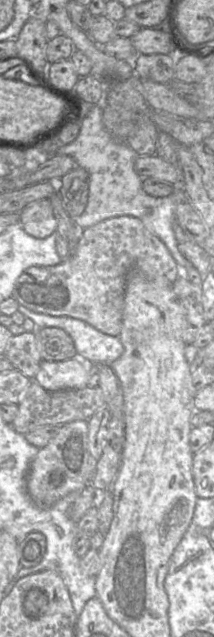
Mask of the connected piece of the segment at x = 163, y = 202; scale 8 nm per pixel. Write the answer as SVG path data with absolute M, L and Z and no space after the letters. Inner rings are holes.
M94 104L82 118L77 138L72 143L61 146L56 154L72 157L77 166L85 169L89 174L87 206L78 218L73 219L78 225L86 229L108 218L136 217L152 234L162 240L177 265L191 267L192 263L180 253L174 235L173 224L176 222L176 214L173 200L170 196L153 197L143 190L143 178L134 169L138 156L125 142L115 140L105 129L100 104Z

